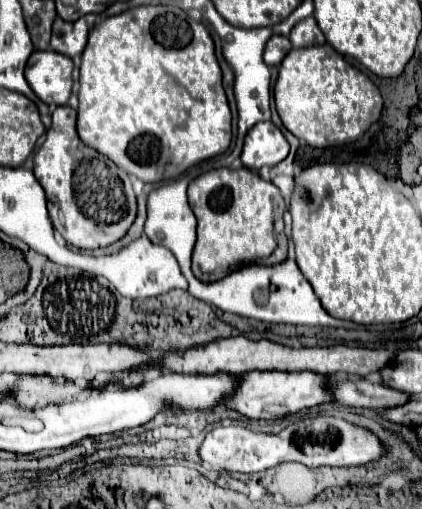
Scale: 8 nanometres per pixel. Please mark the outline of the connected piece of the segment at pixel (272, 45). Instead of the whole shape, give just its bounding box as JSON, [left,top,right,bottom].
[265,35,291,67]

